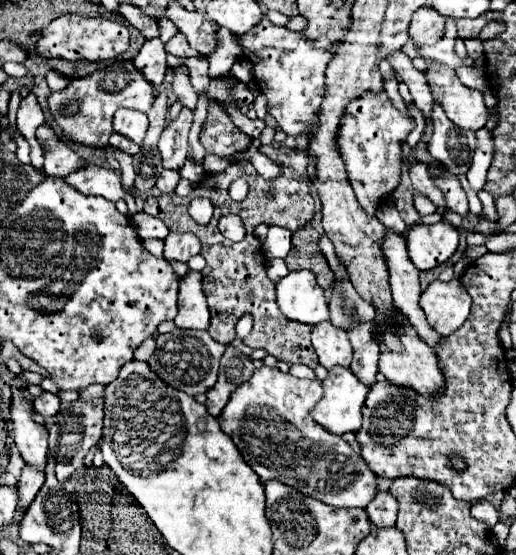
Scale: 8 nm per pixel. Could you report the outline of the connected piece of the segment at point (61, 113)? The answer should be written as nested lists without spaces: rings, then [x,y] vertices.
[[[115,62],[109,68],[97,70],[83,78],[71,78],[67,88],[61,92],[51,92],[47,96],[47,110],[55,120],[55,126],[65,134],[61,136],[67,142],[75,142],[89,148],[105,148],[113,132],[113,114],[117,108],[129,108],[139,112],[149,112],[153,106],[155,92],[153,86],[141,76],[131,62]]]

